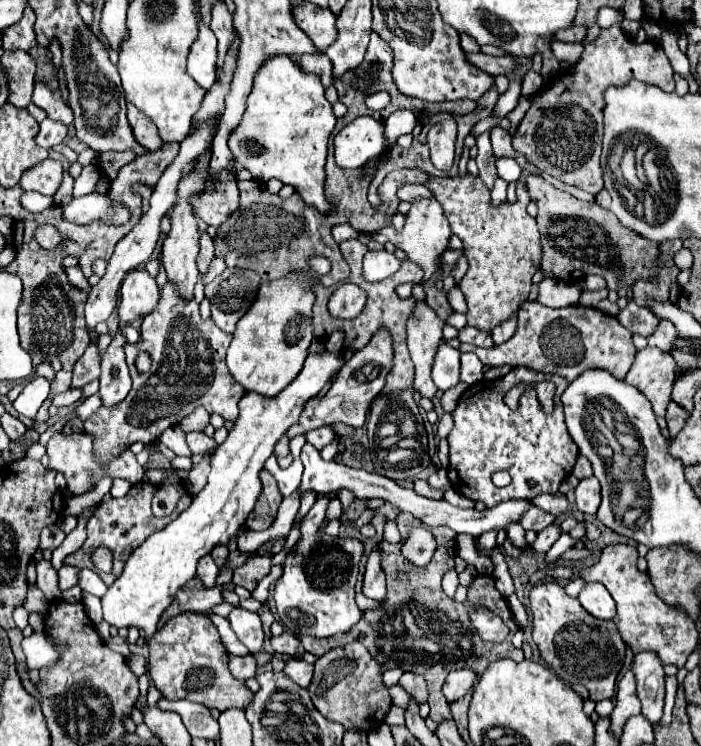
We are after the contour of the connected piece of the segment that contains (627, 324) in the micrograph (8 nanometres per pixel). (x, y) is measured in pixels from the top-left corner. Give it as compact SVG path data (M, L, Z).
M628 302L628 306L618 314L618 320L624 328L642 336L648 336L648 332L654 332L658 324L658 318L648 308L638 306L636 302Z

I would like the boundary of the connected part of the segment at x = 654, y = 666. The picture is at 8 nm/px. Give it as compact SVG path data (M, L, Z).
M640 652L636 658L636 686L642 702L642 714L652 722L660 722L664 706L664 670L656 652Z

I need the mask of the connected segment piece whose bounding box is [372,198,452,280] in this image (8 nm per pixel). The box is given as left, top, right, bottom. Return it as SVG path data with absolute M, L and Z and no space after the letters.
M418 198L412 202L412 208L406 216L406 224L402 230L389 226L374 233L372 239L381 244L391 242L400 250L404 250L406 256L424 270L424 280L430 280L440 270L440 256L448 250L448 240L452 236L450 224L442 214L444 212L434 198Z

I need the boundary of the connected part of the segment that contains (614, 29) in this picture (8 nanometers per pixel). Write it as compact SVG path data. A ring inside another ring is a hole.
M614 24L606 30L600 30L600 36L586 44L574 72L562 72L556 80L552 80L546 92L532 98L532 106L518 126L518 134L514 136L512 144L540 170L590 194L598 194L604 188L600 150L606 88L620 88L630 80L640 80L644 84L658 84L658 88L664 92L674 92L672 76L674 70L658 42L632 44L622 32L620 24Z

